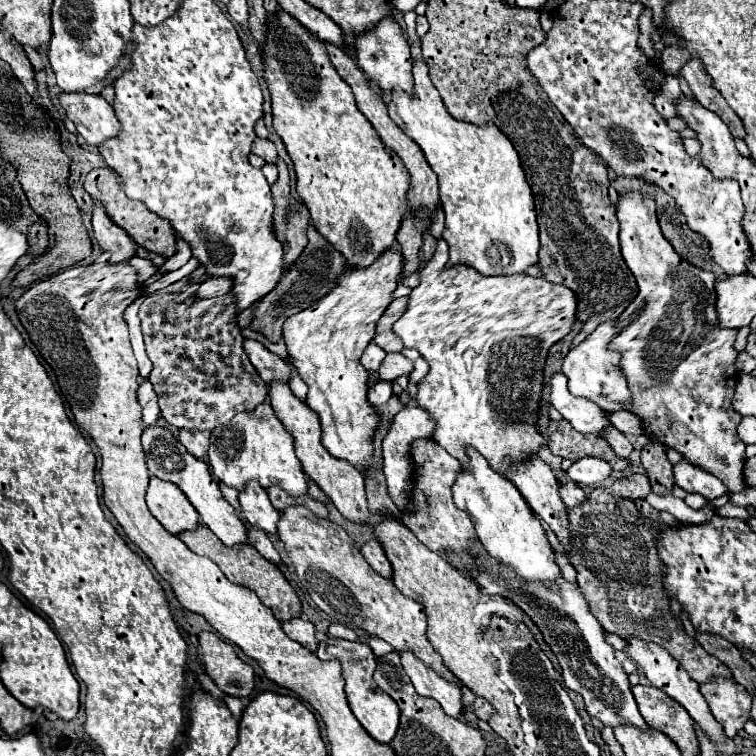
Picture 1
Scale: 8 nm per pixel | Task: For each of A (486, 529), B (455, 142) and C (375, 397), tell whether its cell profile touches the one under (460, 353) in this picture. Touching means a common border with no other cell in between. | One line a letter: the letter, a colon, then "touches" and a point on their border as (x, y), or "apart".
A: touches (483, 457)
B: touches (471, 266)
C: apart

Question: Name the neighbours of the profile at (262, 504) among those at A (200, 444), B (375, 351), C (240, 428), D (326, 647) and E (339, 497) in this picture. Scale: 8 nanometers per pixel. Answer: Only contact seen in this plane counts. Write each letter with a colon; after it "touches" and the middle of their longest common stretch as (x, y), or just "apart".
A: apart
B: apart
C: touches (255, 481)
D: apart
E: apart

